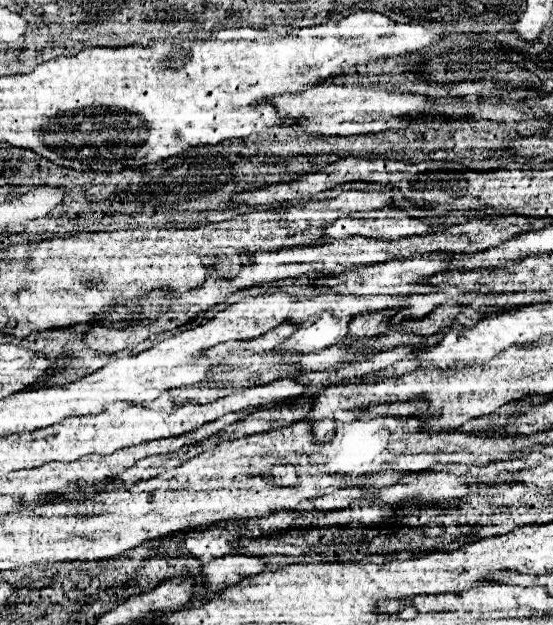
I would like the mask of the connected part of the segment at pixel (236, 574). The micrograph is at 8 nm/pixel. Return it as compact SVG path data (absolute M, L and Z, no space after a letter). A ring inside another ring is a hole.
M234 554L234 556L222 556L218 560L204 564L204 577L206 584L212 590L222 590L226 586L240 582L240 578L262 572L264 568L266 568L264 558Z

